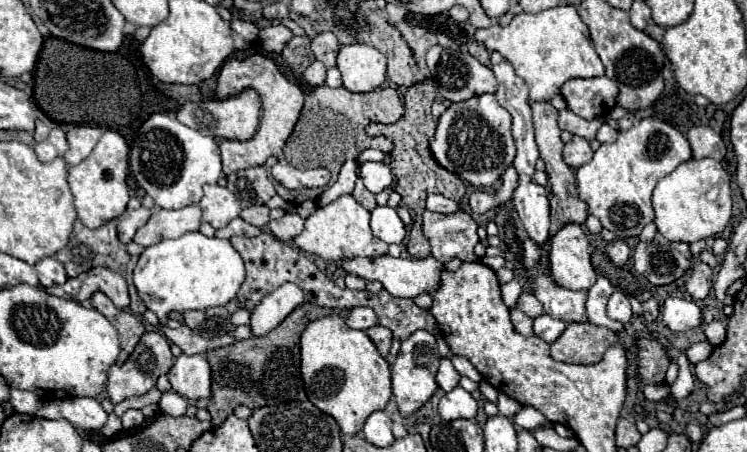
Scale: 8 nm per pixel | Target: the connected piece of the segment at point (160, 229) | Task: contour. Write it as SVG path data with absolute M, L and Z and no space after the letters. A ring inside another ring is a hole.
M189 205L177 211L157 209L151 219L135 233L135 243L149 247L163 239L175 239L183 233L197 231L201 223L201 209L199 205Z

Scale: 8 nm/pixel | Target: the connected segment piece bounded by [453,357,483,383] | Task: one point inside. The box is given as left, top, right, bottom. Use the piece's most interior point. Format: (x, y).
(462, 364)

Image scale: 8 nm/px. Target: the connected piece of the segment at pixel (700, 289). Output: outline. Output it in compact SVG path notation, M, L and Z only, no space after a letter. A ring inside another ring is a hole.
M695 263L691 273L689 273L689 279L685 283L685 289L689 291L689 295L693 299L705 299L711 291L711 285L713 285L713 271L707 263Z

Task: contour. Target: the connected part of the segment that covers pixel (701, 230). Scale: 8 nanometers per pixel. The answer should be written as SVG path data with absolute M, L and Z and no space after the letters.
M689 159L663 177L653 191L655 225L667 241L693 243L719 235L731 219L729 175L715 159Z

